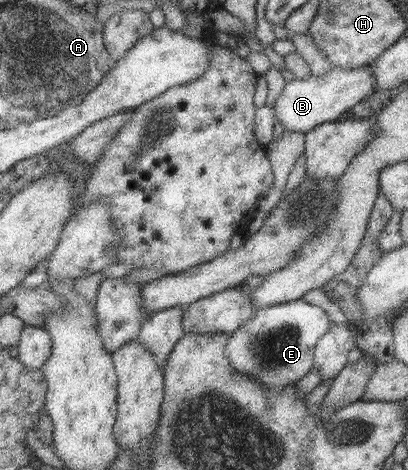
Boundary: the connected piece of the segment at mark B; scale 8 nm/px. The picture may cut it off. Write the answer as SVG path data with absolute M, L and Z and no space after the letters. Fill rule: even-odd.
M371 65L353 69L333 66L323 75L310 75L307 79L295 79L285 82L281 94L274 101L275 127L283 131L308 132L323 122L337 120L341 113L357 105L373 92L375 78Z

